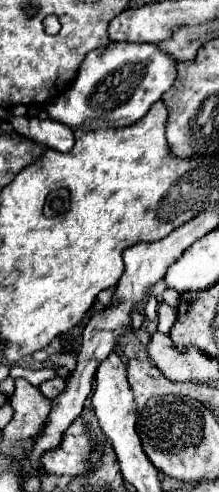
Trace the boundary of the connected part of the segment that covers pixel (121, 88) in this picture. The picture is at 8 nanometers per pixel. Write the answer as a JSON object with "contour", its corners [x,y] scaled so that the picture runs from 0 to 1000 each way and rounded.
{"contour":[[[502,85],[393,110],[347,167],[237,211],[210,211],[237,244],[320,260],[548,260],[630,248],[703,207],[804,167],[804,122],[712,89]]]}

